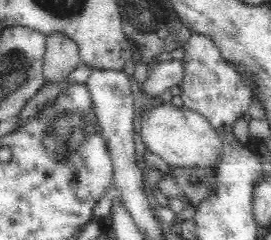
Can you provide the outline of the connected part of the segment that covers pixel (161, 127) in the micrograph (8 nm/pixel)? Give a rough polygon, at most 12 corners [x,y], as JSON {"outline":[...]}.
{"outline":[[171,103],[143,106],[139,139],[171,166],[209,169],[219,133]]}

